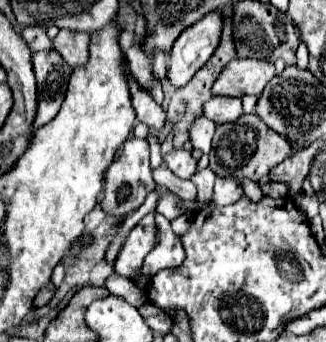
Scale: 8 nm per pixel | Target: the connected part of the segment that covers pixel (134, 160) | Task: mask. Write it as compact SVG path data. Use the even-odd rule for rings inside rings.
M131 137L123 145L123 153L119 153L119 157L111 163L111 167L105 173L103 197L99 205L109 215L127 215L135 211L153 189L155 189L155 181L149 169L149 143L145 139Z

